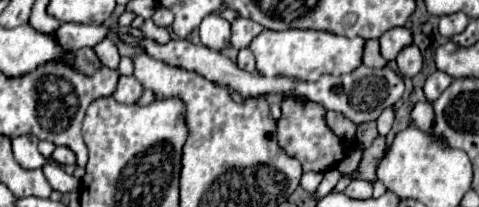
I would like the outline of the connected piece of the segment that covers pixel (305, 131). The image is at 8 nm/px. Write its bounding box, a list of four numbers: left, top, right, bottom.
[276,100,354,172]

